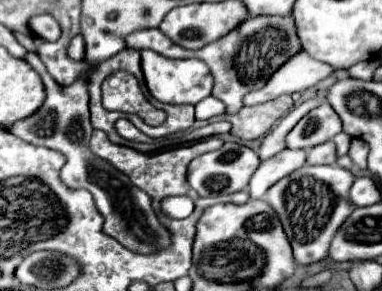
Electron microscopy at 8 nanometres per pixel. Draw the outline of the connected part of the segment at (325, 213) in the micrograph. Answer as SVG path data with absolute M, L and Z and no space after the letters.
M303 165L295 173L277 181L265 193L265 201L271 203L271 207L277 211L283 223L297 265L309 265L327 259L331 235L335 235L339 223L343 223L343 219L347 219L353 211L353 203L349 201L349 189L353 181L355 181L353 173L339 165L323 165L323 167Z

